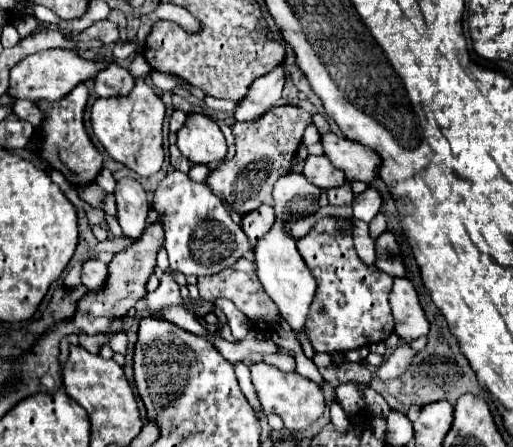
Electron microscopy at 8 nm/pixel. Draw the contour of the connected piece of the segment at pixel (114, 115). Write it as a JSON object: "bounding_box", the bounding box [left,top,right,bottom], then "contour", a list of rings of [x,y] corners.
{"bounding_box":[91,75,165,177],"contour":[[[142,75],[136,79],[135,87],[131,89],[129,95],[119,95],[119,97],[107,97],[107,99],[97,99],[91,107],[91,127],[95,137],[99,139],[99,143],[103,145],[103,149],[119,163],[123,163],[125,167],[133,169],[137,175],[141,177],[149,177],[153,173],[157,173],[163,165],[163,135],[161,135],[161,127],[163,127],[163,119],[165,119],[165,105],[159,99],[159,95],[153,91],[153,87],[149,87],[145,83],[145,78],[149,76]]]}

